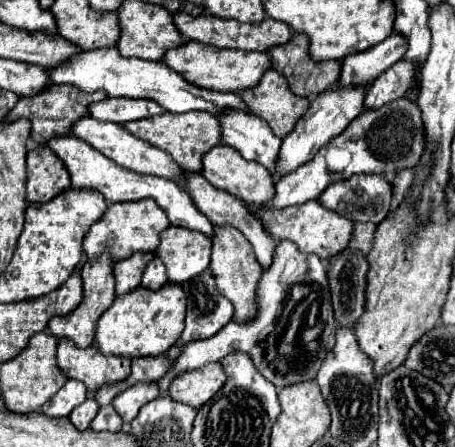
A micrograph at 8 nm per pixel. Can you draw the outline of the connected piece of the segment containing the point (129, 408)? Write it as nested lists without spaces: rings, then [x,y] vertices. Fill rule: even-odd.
[[[137,383],[133,387],[129,387],[127,391],[119,393],[115,399],[113,399],[113,407],[115,411],[121,415],[123,423],[131,423],[139,409],[149,403],[151,399],[155,399],[159,395],[157,391],[157,383]]]

